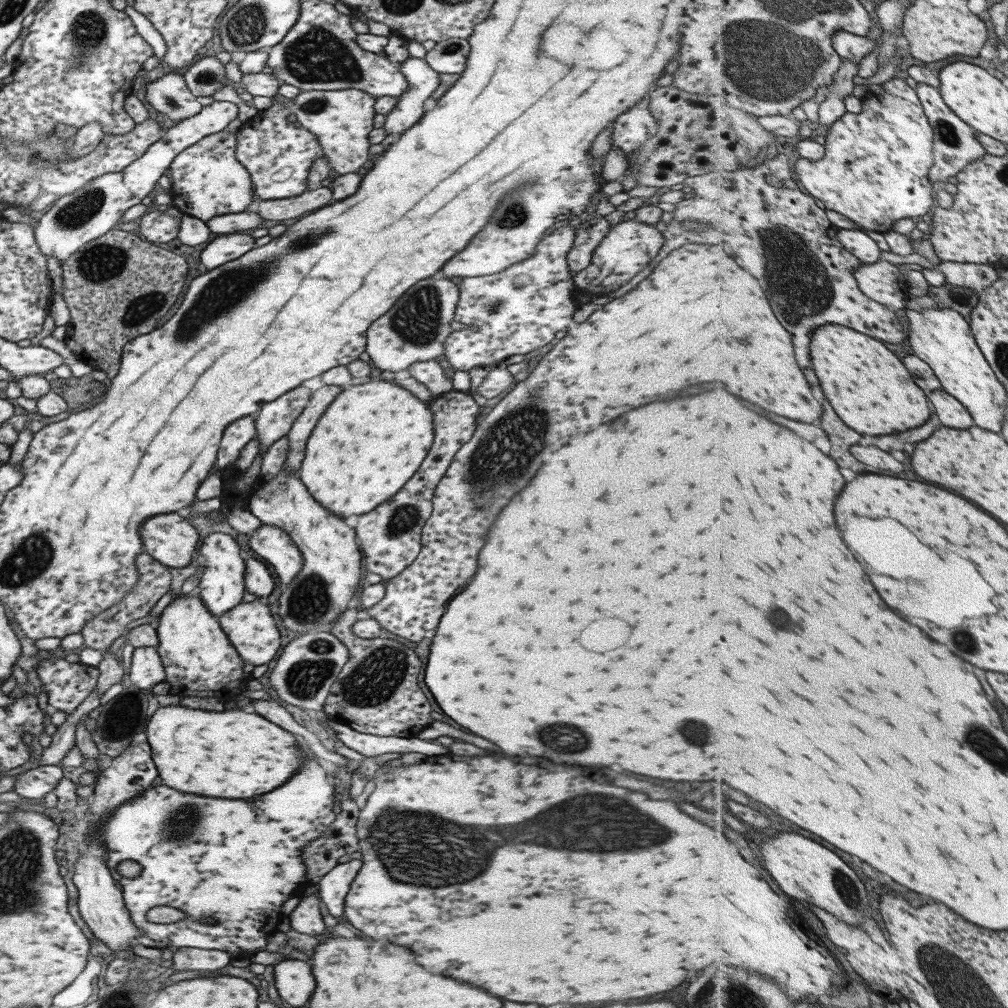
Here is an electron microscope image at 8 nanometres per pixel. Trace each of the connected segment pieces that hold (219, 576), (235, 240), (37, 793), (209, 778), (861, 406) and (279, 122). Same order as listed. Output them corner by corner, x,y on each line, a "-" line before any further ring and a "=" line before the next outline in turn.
222,532
208,534
200,546
200,552
206,557
205,572
203,572
200,587
200,599
216,617
223,616
232,608
238,606
244,598
245,588
245,555
236,543
236,538
=
244,233
218,235
201,252
201,262
207,270
240,258
256,245
256,238
=
57,765
36,766
29,769
26,766
25,771
21,769
21,773
16,775
13,790
24,798
41,800
48,792
53,792
63,776
62,767
=
180,704
162,706
149,717
145,733
162,784
202,796
252,798
272,792
304,764
304,752
292,732
240,708
210,712
=
822,326
812,342
812,360
828,400
842,420
860,434
894,434
924,426
932,418
926,392
916,384
906,364
880,340
846,326
=
273,98
273,104
270,108
258,111
258,114
249,122
244,123
237,132
236,158
248,169
251,181
256,188
256,196
261,200
275,201
295,197
306,192
312,161
318,157
326,157
322,153
317,136
308,130
300,130
300,126
296,130
294,121
291,109
284,108
282,103
276,102
276,99

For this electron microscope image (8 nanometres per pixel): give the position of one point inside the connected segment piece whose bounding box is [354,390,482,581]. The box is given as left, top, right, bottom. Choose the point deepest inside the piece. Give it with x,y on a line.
389,536

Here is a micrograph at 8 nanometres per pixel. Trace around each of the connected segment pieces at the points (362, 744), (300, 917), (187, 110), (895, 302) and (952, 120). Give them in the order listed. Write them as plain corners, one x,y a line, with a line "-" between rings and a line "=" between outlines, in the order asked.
325,718
324,721
327,722
332,732
336,733
336,737
341,744
360,752
364,757
382,756
382,754
390,754
390,752
422,752
426,756
434,756
434,754
444,752
442,746
432,744
432,742
424,742
418,737
381,737
356,732
353,728
328,718
=
319,892
308,893
285,919
285,924
302,934
322,934
326,928
320,913
320,902
=
171,71
160,79
147,82
147,101
162,115
173,121
195,116
203,108
188,90
182,75
=
881,260
874,264
865,263
855,275
864,292
874,300
905,310
912,305
909,276
904,276
897,264
=
918,84
917,92
920,92
920,98
928,118
935,126
936,139
934,144
934,154
936,154
936,165
932,167
931,179
933,181
949,182
950,176
958,176
968,165
984,156
988,155
988,150
978,139
979,132
965,120
962,120
942,98
942,92
934,86
928,84

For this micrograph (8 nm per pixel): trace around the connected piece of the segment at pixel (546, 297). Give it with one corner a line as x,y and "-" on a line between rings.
562,223
562,226
556,226
553,233
541,239
536,246
536,252
530,258
512,264
498,274
460,278
459,300
454,320
462,322
466,328
452,331
446,338
445,352
441,361
457,371
469,371
478,367
491,368
493,365
502,364
512,355
526,355
546,346
550,340
554,340
556,332
570,332
572,328
576,328
578,324
572,319
572,314
579,305
572,292
577,286
567,265
567,254
574,244
574,238
576,227

